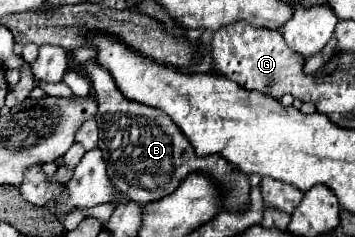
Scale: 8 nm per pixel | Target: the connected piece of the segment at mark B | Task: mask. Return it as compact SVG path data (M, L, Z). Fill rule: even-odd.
M86 61L80 65L80 71L84 71L92 81L92 89L98 99L98 115L96 115L100 129L98 147L104 153L108 175L118 191L128 193L132 201L146 205L176 191L186 175L196 171L206 171L226 189L226 193L228 189L240 189L240 207L248 205L248 191L250 191L248 175L234 169L218 155L198 157L190 141L182 137L182 131L178 129L178 125L174 125L174 121L170 121L170 117L166 117L166 113L126 99L118 91L112 75L104 67L96 65L94 61Z

